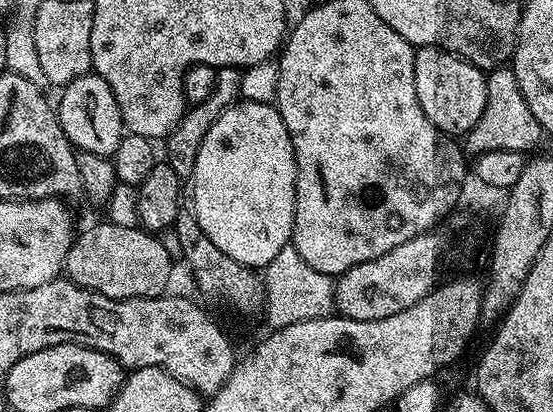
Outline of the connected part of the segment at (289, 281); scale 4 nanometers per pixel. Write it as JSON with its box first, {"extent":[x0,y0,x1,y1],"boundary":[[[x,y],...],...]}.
{"extent":[264,244,334,329],"boundary":[[[293,244],[277,252],[264,267],[265,315],[272,329],[300,323],[301,320],[328,317],[334,307],[334,283],[328,274],[310,268]]]}

